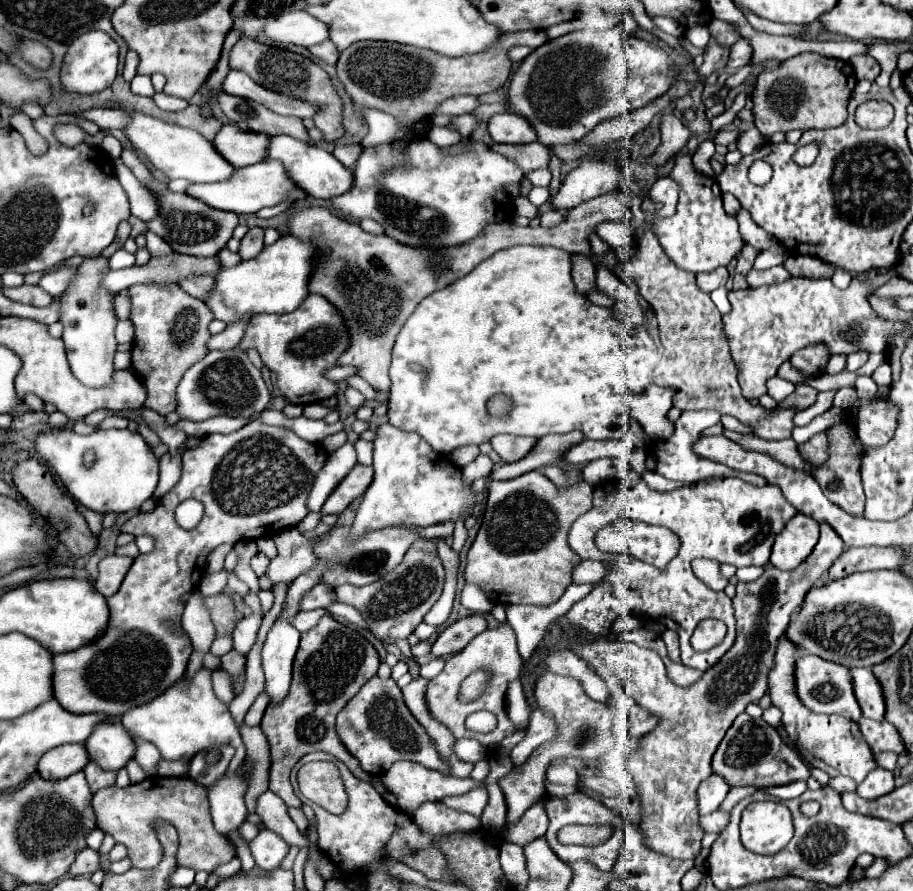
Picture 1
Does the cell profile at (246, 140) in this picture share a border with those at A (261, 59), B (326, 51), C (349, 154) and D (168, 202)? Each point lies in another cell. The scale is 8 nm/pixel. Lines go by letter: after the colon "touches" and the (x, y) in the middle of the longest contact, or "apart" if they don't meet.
A: apart
B: apart
C: apart
D: apart

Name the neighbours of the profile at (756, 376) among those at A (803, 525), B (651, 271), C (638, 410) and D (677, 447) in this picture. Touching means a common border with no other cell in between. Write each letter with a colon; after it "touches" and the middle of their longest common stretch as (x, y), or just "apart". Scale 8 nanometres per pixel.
A: apart
B: touches (732, 359)
C: apart
D: apart

